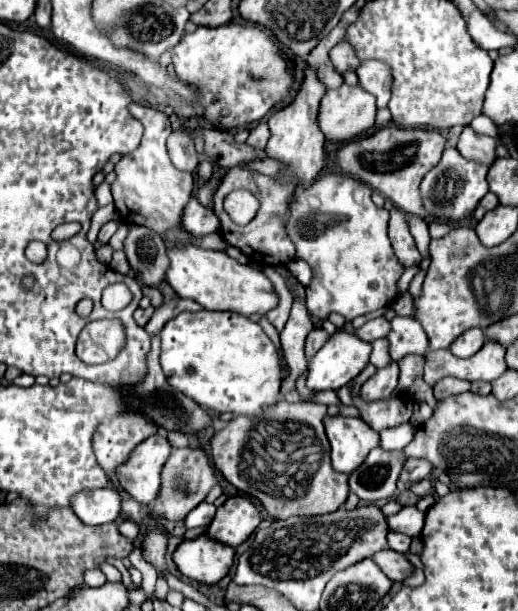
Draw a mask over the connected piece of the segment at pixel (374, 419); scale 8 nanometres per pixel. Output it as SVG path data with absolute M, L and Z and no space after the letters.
M368 364L366 368L351 382L353 404L359 409L361 418L377 432L385 430L385 428L393 428L399 426L401 422L409 422L411 412L413 412L413 400L403 398L403 400L389 400L389 402L367 402L362 400L359 395L361 386L375 372L377 368L372 364Z

